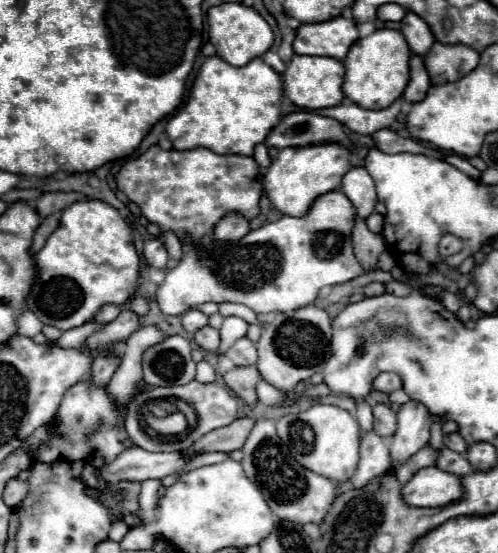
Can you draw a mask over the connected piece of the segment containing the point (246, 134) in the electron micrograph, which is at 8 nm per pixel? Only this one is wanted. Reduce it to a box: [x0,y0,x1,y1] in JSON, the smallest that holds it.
[167,56,283,156]

